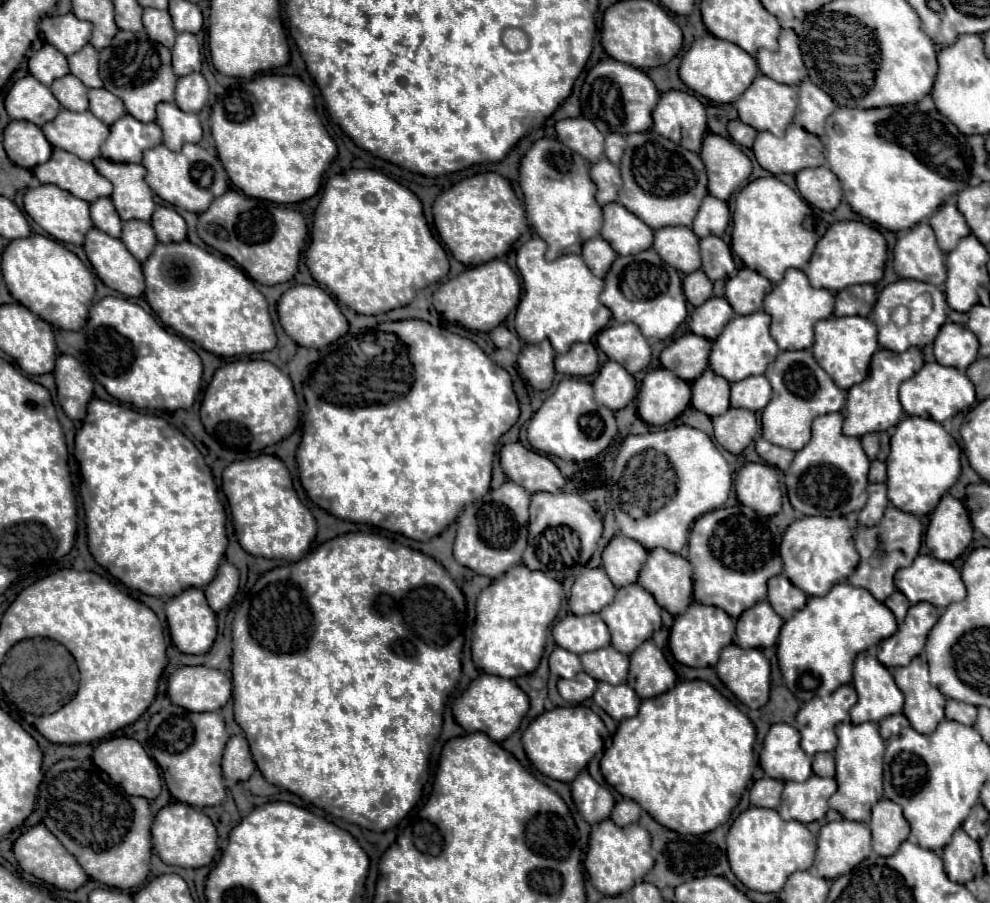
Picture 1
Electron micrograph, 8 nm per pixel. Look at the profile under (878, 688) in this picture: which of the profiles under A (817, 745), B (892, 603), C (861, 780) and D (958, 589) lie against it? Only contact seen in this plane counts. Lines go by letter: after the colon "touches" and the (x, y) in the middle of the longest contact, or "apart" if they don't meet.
A: touches (856, 700)
B: apart
C: touches (862, 722)
D: apart

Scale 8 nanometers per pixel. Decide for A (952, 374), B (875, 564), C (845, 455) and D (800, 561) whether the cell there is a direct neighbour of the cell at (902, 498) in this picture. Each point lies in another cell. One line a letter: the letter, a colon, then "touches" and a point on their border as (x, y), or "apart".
A: touches (924, 417)
B: touches (903, 510)
C: apart
D: apart

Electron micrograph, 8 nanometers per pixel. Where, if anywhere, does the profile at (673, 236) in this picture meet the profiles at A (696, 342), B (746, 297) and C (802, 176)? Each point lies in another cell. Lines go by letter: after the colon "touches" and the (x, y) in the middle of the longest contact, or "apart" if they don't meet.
A: apart
B: apart
C: apart

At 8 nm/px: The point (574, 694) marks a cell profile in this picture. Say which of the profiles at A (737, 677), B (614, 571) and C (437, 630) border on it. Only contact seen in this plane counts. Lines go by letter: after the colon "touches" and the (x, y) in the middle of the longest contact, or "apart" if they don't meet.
A: apart
B: apart
C: apart

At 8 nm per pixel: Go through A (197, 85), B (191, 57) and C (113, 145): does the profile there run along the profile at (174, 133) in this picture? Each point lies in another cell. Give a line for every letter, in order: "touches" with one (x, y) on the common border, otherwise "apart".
A: touches (184, 110)
B: apart
C: touches (160, 129)

